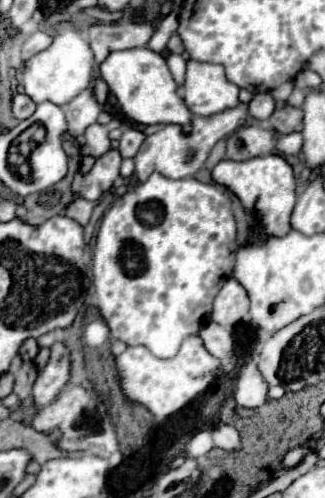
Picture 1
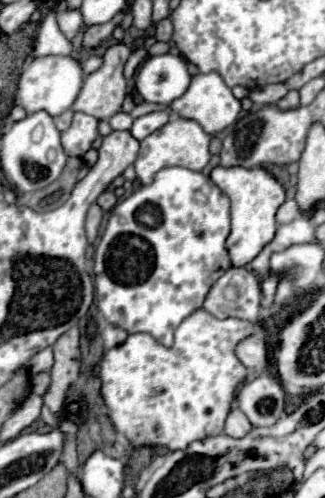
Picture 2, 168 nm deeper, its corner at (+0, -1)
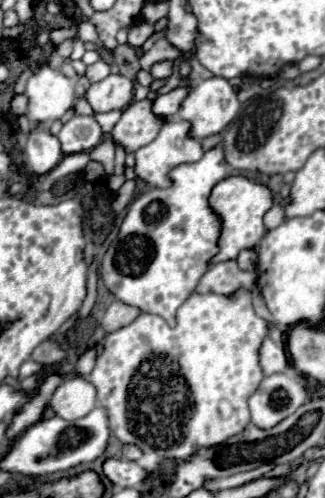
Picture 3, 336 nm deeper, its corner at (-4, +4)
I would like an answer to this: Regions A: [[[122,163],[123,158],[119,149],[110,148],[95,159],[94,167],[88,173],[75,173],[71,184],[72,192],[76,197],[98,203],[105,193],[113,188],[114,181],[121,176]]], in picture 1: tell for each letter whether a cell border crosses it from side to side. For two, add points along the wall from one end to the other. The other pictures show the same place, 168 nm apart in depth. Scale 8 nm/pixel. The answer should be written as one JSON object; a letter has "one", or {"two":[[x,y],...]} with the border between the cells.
{"A":"one"}

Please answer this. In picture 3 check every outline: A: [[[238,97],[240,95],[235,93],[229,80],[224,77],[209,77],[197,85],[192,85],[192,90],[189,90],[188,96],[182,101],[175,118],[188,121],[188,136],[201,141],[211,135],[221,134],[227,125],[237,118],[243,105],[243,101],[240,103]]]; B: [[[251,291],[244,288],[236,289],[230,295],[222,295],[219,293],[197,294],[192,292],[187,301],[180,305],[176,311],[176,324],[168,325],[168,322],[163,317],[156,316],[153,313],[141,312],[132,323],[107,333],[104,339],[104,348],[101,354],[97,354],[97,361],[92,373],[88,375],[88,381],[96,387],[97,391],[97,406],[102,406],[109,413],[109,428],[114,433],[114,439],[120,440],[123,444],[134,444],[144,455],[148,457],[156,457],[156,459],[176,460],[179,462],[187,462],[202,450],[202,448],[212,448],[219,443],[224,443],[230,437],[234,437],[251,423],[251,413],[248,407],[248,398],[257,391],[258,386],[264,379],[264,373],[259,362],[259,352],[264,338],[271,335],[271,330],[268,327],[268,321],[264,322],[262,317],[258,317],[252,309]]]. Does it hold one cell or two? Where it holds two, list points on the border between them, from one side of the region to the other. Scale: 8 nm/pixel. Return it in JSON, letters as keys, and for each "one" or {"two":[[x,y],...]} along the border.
{"A":"one","B":"one"}

